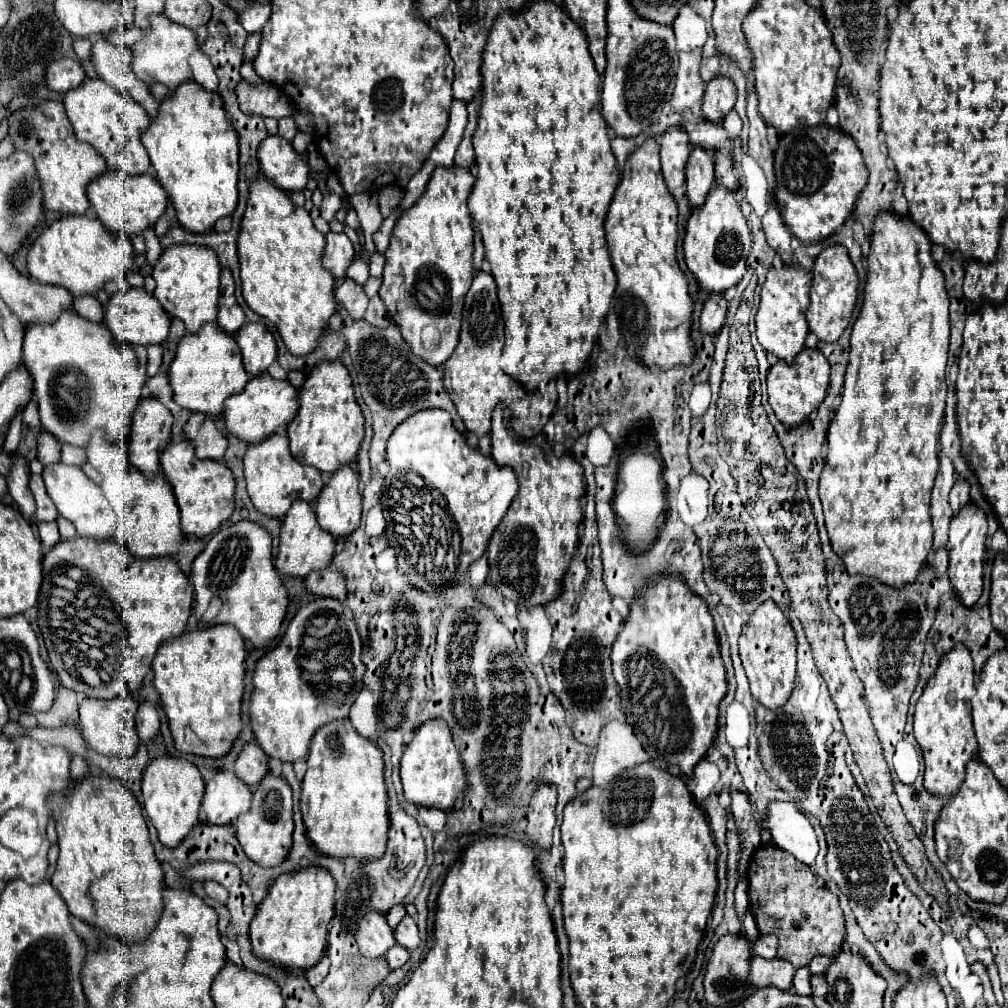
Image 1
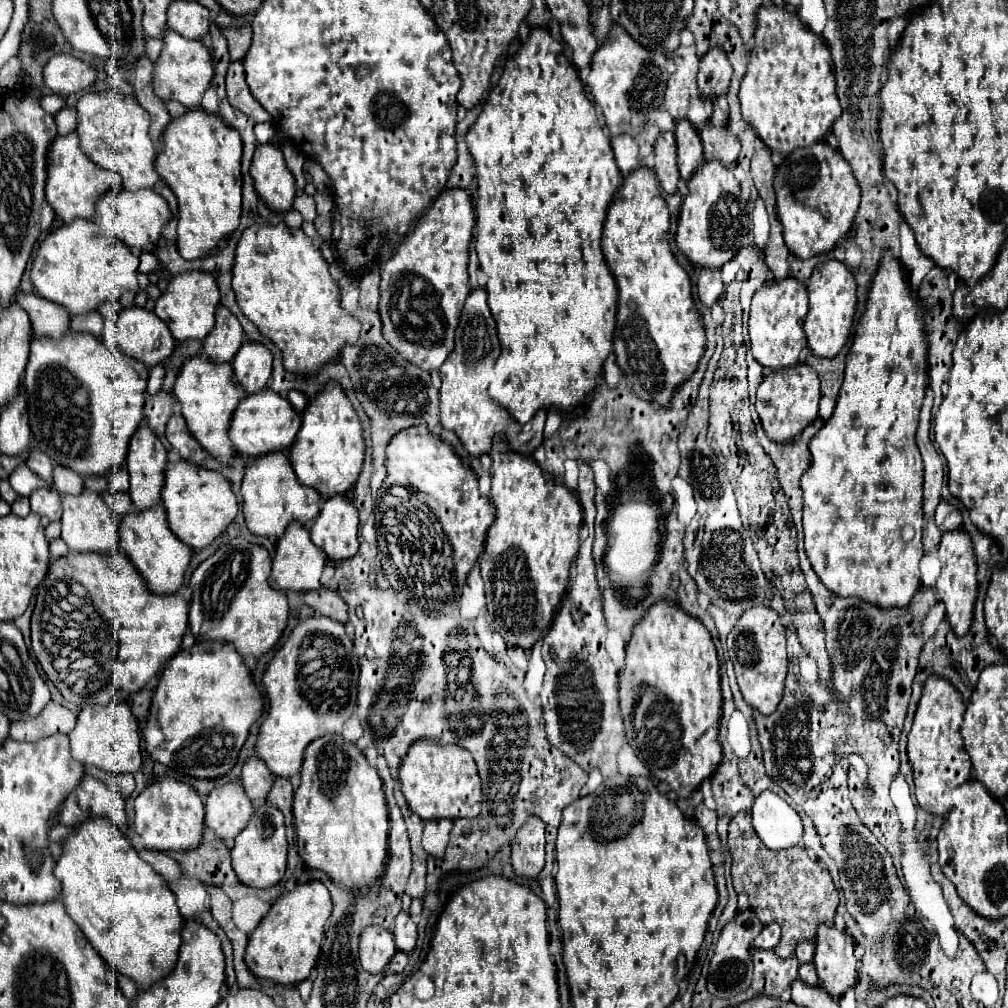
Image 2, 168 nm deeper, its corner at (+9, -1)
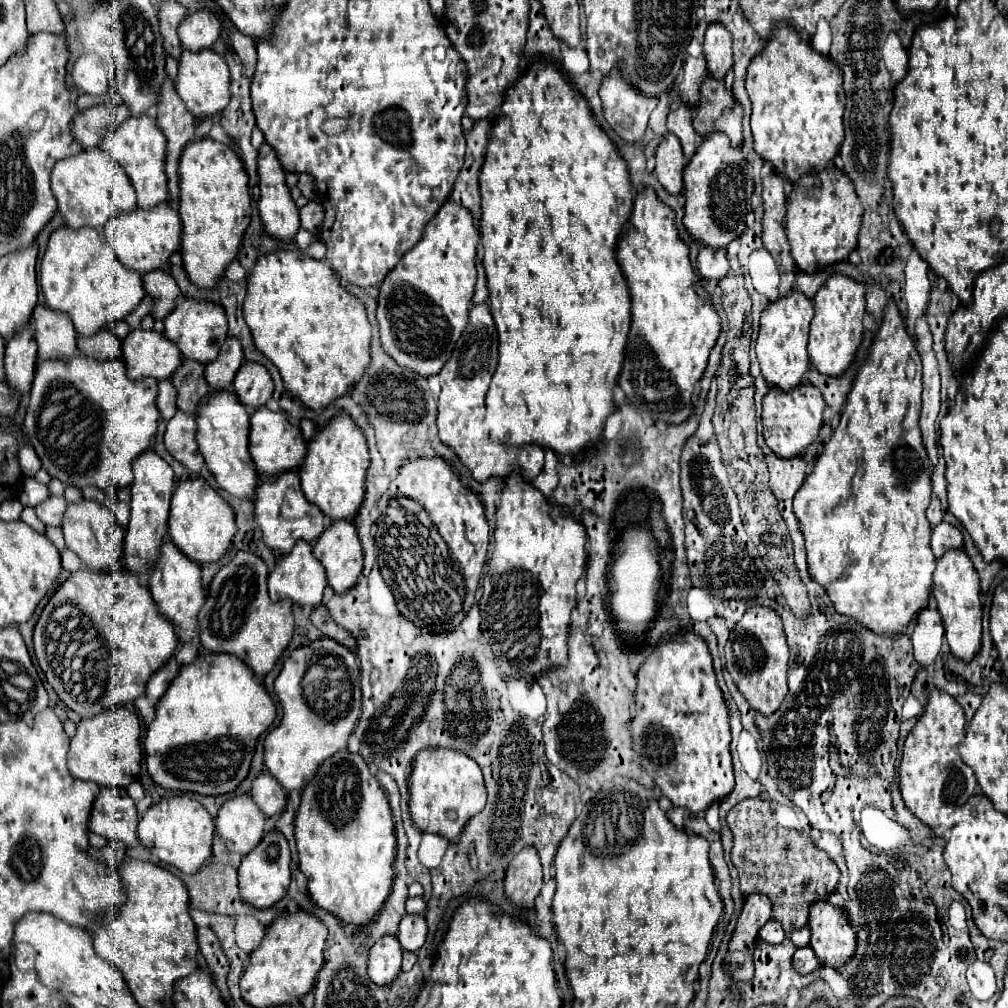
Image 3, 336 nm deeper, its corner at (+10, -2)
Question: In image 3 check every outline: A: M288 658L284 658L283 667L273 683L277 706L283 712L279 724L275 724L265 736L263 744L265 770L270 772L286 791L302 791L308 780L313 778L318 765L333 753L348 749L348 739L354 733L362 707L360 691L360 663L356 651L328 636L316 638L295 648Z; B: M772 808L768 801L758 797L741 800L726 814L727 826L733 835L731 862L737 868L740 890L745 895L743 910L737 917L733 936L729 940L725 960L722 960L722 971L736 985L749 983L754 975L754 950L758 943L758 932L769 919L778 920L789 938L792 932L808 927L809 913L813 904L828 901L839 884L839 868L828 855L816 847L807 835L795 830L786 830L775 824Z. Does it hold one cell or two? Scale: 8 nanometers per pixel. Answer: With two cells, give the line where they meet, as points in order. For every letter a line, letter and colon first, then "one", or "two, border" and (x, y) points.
A: one
B: two, border (745, 896), (749, 893), (762, 893), (770, 901), (771, 918)

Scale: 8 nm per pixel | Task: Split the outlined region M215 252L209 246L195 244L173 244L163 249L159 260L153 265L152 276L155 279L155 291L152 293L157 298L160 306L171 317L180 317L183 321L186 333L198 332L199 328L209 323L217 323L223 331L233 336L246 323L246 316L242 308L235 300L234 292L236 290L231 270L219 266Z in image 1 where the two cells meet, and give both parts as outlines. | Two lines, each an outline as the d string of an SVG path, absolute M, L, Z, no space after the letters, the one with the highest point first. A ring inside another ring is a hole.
M173 244L163 249L159 260L153 265L152 276L157 286L152 294L169 316L180 317L187 334L198 332L207 322L215 323L222 270L217 259L209 246Z
M223 268L220 271L220 296L215 323L227 334L234 336L239 328L246 323L246 316L235 300L236 284L231 274L231 270L228 268Z

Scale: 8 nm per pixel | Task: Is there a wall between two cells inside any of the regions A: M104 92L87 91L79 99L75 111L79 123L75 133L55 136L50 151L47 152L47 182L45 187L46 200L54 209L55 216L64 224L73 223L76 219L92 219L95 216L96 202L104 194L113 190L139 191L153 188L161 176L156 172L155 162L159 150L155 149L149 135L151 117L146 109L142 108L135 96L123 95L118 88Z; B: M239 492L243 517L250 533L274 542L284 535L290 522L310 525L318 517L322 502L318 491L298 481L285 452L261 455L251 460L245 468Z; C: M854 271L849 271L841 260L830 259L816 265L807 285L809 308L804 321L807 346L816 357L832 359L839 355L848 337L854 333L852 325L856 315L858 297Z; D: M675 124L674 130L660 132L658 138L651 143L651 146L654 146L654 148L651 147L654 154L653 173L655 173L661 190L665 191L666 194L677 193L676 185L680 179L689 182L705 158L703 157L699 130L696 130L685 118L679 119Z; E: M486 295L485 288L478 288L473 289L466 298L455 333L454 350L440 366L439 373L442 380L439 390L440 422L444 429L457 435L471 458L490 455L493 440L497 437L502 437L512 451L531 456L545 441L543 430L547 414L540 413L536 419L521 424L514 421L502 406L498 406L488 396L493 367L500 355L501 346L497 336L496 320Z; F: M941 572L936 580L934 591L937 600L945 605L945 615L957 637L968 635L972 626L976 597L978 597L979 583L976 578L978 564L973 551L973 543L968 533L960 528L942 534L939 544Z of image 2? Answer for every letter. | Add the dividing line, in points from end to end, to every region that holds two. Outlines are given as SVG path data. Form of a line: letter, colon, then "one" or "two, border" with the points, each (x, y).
A: two, border (75, 131), (81, 150), (100, 166), (116, 172), (122, 178), (123, 187)
B: one
C: one
D: two, border (674, 130), (676, 164), (681, 178)
E: one
F: one

